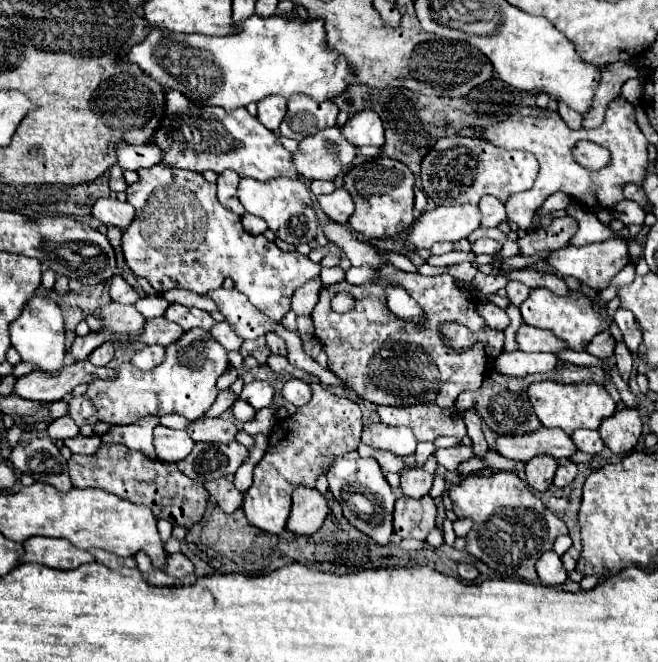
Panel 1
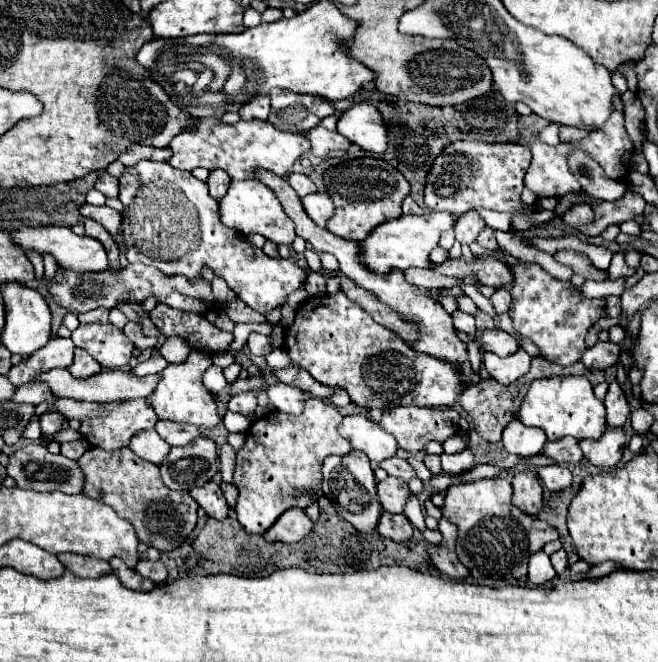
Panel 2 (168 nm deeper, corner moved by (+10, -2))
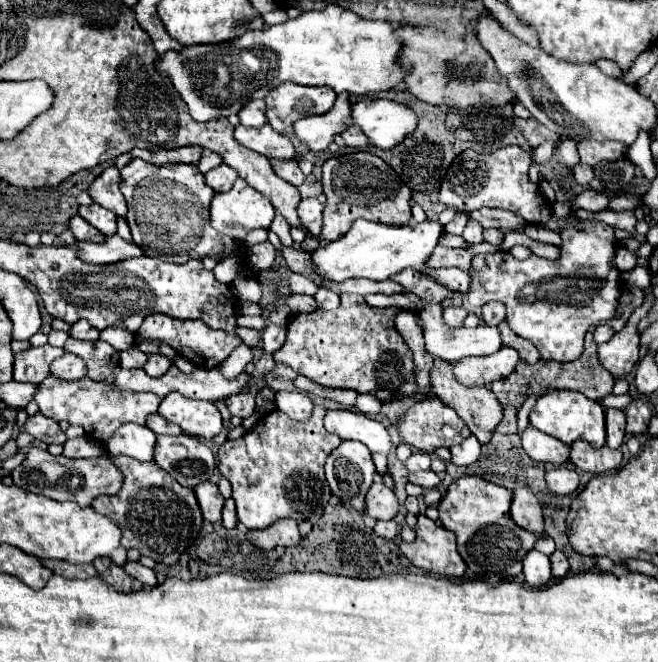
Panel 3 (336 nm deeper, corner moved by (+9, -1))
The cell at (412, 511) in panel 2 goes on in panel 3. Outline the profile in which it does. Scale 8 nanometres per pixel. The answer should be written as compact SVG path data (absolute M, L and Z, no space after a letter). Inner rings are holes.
M329 409L325 415L325 429L341 439L353 439L369 447L371 453L389 453L393 443L383 423L365 417L355 409Z

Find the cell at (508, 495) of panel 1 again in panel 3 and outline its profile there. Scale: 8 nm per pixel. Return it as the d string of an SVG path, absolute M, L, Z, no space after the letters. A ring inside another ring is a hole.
M461 477L453 481L439 501L437 511L443 527L457 535L457 549L467 567L479 575L499 575L513 577L521 573L521 559L535 547L539 535L533 535L525 529L519 529L509 515L511 491L495 483L485 481L483 477Z

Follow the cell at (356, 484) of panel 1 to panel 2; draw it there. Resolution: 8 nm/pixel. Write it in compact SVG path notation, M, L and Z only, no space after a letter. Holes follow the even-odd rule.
M352 450L346 456L328 456L322 466L322 492L330 498L330 502L338 508L344 508L354 514L348 520L358 532L374 532L378 528L378 520L382 514L382 504L376 492L376 478L370 466L370 460L364 452Z

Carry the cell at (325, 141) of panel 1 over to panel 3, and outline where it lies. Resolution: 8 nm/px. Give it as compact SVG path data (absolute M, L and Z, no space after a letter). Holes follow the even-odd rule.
M349 127L345 133L343 133L343 139L345 139L345 143L349 145L349 147L355 147L355 149L365 149L367 145L369 145L369 141L367 141L367 137L363 135L363 131L359 129L359 127ZM351 129L353 129L353 133L351 133Z

